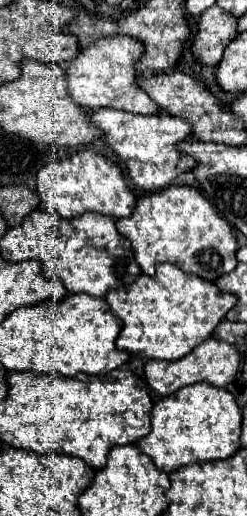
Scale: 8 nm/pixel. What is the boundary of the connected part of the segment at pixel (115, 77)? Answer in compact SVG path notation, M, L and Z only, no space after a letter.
M114 35L108 39L96 39L94 43L80 47L76 57L66 67L68 79L68 93L70 99L86 111L112 107L112 109L126 109L132 113L152 115L158 113L158 105L136 85L136 71L134 63L142 55L142 43L128 35Z

